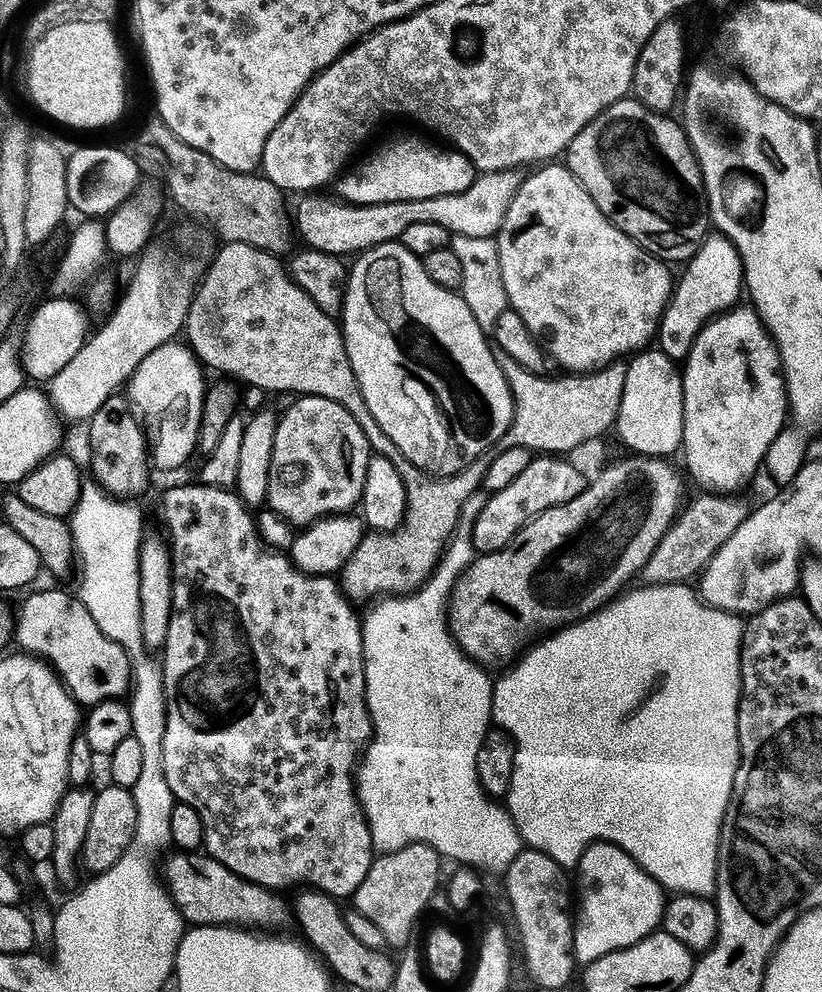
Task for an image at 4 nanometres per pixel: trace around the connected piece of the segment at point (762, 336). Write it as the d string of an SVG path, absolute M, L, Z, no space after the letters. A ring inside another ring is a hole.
M735 306L712 317L694 338L692 349L682 361L682 394L684 395L682 402L682 455L684 454L684 464L688 467L689 478L700 487L697 489L704 492L736 494L741 491L739 488L746 487L751 482L752 475L758 470L761 471L764 455L770 450L774 438L778 438L778 434L786 427L786 421L790 416L788 391L784 385L784 374L780 367L780 352L776 348L776 343L772 341L767 326L760 320L756 309L751 306L742 307Z

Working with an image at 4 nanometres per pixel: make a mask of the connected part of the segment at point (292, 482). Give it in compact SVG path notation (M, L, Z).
M300 396L293 400L276 422L267 507L293 526L312 525L326 516L351 513L362 498L370 457L362 426L354 422L350 410L330 398Z

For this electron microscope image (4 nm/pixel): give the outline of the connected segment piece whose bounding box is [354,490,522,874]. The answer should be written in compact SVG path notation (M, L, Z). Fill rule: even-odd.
M480 490L470 494L470 498L466 498L466 503L462 505L462 514L458 514L458 522L452 531L452 538L448 541L448 547L444 549L444 554L440 557L440 563L437 564L436 569L421 588L406 596L390 596L381 599L376 602L380 604L373 603L371 605L373 608L369 610L368 617L366 615L363 617L364 698L368 702L368 714L372 719L372 738L368 741L368 746L362 753L362 759L354 773L354 783L356 785L356 797L360 799L360 807L364 809L364 817L368 819L368 829L372 835L372 847L377 853L393 852L407 844L429 844L432 849L440 853L441 857L448 859L449 856L450 859L457 860L455 862L457 865L471 866L473 869L483 870L485 873L488 871L502 874L508 869L510 862L514 862L514 858L518 858L518 854L522 850L522 841L507 807L484 791L476 769L478 750L482 746L484 735L490 731L490 725L493 723L492 686L494 680L491 675L488 677L484 673L487 671L481 665L477 664L475 660L471 660L469 656L464 655L456 647L456 640L452 637L452 631L448 628L448 599L452 596L452 588L455 586L457 578L465 572L469 564L478 555L477 545L472 542L472 534L474 532L474 518L478 518L485 499L485 493Z

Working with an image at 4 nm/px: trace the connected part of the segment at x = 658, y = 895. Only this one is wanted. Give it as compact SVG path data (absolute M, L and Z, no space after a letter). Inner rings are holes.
M604 840L589 844L575 866L574 880L578 885L574 950L581 965L588 965L611 951L630 947L661 927L666 889L616 844Z

